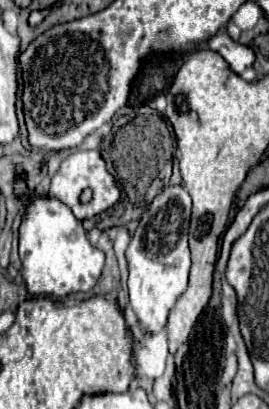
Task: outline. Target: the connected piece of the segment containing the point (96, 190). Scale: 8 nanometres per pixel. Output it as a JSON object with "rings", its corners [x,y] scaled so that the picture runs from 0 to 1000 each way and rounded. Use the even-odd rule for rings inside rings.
{"rings":[[[335,364],[335,369],[260,374],[245,389],[230,389],[223,413],[193,433],[193,452],[186,452],[178,482],[201,482],[201,487],[245,496],[268,511],[268,521],[283,526],[283,535],[312,540],[312,535],[335,535],[335,531],[379,521],[387,516],[387,501],[394,501],[394,511],[416,506],[446,487],[446,457],[431,452],[424,428],[409,428],[401,408],[394,408],[394,389],[379,384],[372,364]],[[320,457],[335,457],[349,477],[342,477],[342,491],[335,496],[305,501],[290,491],[290,482],[297,482],[305,462],[320,462]]]}

